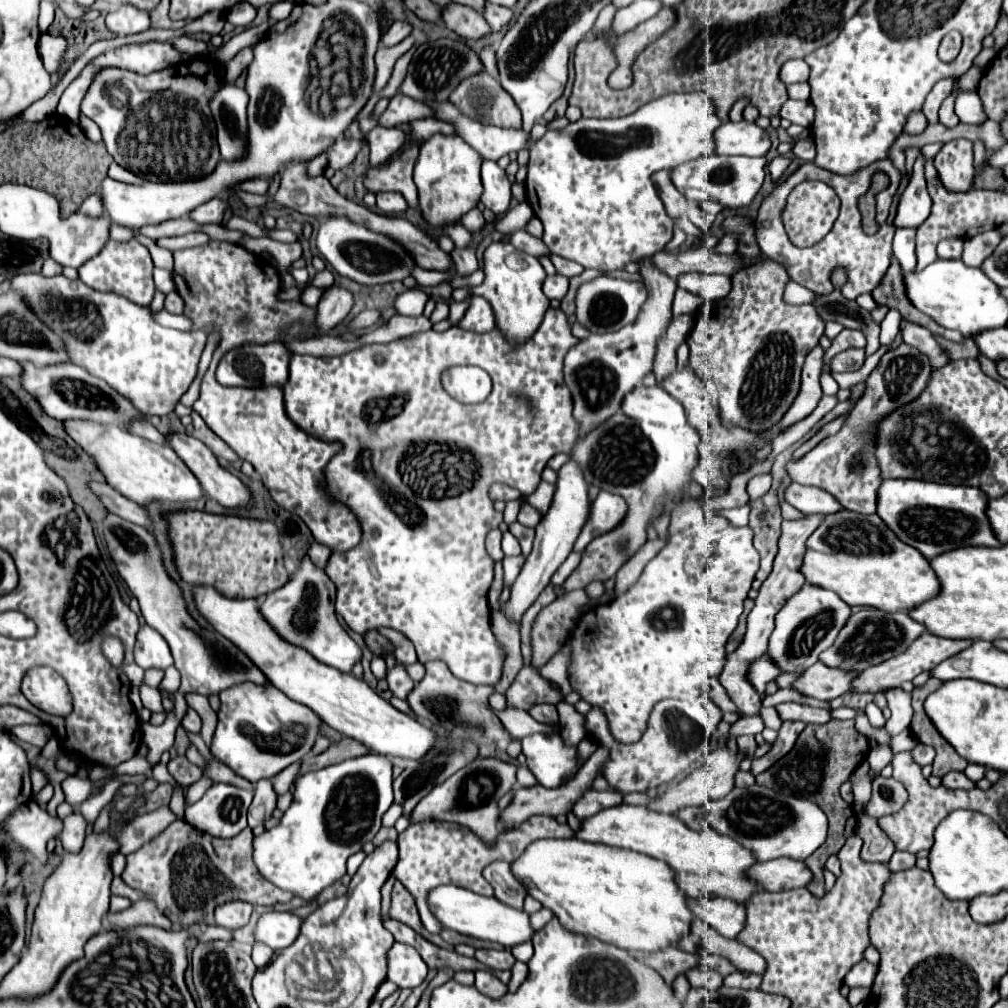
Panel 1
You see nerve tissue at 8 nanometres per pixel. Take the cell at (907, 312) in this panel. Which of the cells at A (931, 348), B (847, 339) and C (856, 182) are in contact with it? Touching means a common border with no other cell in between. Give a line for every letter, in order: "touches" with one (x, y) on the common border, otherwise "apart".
A: touches (918, 325)
B: apart
C: touches (884, 275)

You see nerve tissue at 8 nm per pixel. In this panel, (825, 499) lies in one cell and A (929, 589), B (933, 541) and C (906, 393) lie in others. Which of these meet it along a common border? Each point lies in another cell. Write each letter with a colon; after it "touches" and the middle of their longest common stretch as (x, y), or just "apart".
A: touches (833, 512)
B: apart
C: touches (819, 488)

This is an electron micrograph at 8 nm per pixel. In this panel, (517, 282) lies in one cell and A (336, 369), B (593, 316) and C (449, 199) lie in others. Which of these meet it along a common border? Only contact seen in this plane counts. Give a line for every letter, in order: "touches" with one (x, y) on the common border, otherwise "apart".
A: touches (522, 342)
B: apart
C: apart

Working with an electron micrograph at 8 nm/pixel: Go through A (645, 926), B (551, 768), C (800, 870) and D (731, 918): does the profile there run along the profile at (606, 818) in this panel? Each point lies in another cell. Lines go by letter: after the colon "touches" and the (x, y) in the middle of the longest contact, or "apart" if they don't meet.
A: touches (638, 853)
B: apart
C: touches (750, 878)
D: touches (715, 897)

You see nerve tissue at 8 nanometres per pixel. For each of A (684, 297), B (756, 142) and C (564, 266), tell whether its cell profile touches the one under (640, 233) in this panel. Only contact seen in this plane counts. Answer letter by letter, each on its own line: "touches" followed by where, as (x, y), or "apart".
A: apart
B: touches (714, 138)
C: touches (568, 259)

